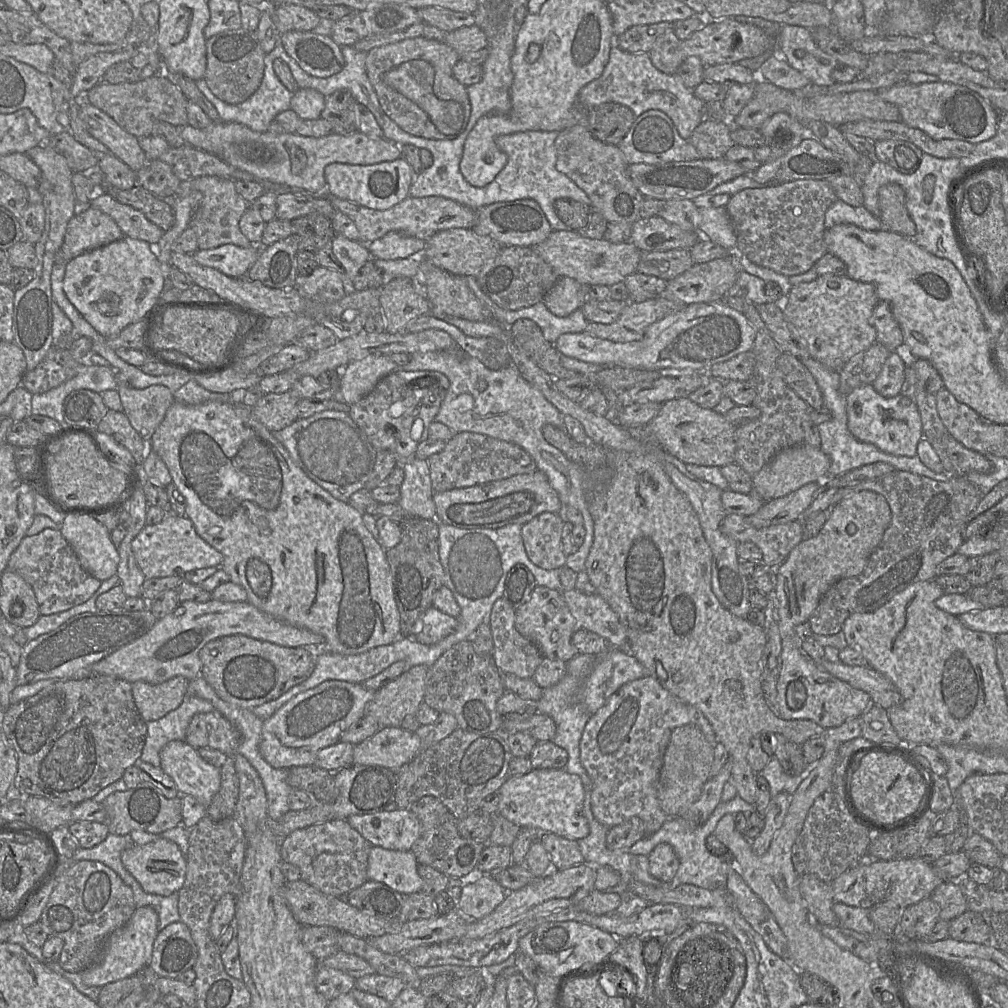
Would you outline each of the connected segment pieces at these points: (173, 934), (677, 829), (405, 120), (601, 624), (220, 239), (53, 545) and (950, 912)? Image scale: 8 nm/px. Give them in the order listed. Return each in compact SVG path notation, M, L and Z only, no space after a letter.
M181 921L173 922L155 938L149 967L160 977L177 978L193 967L197 955L188 926Z
M736 795L729 802L721 802L701 828L692 830L688 828L683 819L669 818L656 833L639 840L628 851L636 855L649 856L658 844L667 843L673 847L679 858L678 871L670 882L671 890L682 884L690 884L710 891L724 888L729 865L735 864L727 864L711 854L706 841L711 834L715 835L716 826L724 815L744 812L757 812L757 810L754 805L747 803L739 795Z
M425 37L408 38L371 49L366 55L366 73L385 114L410 135L426 139L452 140L465 130L471 112L467 87L453 76L457 52L445 42Z
M575 588L572 590L565 590L562 595L580 628L603 637L613 648L627 650L628 638L626 631L617 614L601 596L595 593L584 594Z
M201 176L181 181L178 195L189 194L194 190L202 193L202 200L194 211L190 222L190 227L197 235L199 250L212 249L225 244L234 244L243 248L253 245L239 228L239 221L249 203L238 194L235 180L218 176Z
M47 528L36 535L25 536L11 554L6 570L20 575L33 588L43 616L85 603L102 583L83 569L72 547L57 529Z
M944 881L929 897L940 906L941 920L951 921L967 911L966 899L959 881Z

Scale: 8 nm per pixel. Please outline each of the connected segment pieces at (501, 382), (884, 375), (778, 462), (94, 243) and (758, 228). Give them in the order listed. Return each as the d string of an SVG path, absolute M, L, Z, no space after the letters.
M460 348L445 351L415 352L410 355L410 360L403 366L396 367L396 371L436 371L444 374L450 386L440 409L435 416L435 421L441 422L454 433L473 432L484 434L493 438L514 443L528 452L536 463L537 470L543 472L558 494L563 507L574 507L578 509L584 520L586 531L583 544L580 548L567 556L565 566L578 573L585 570L585 561L594 540L594 522L588 509L588 496L590 493L590 474L583 467L569 460L565 454L551 445L543 436L543 427L551 424L565 430L563 416L558 408L552 404L543 393L528 382L520 373L519 369L510 364L500 370L491 370L477 358L466 355Z
M899 346L895 352L891 352L878 377L872 383L875 391L885 398L895 397L902 392L905 381L903 355L908 354L905 351L902 352L902 346Z
M806 443L786 448L752 477L753 491L765 502L784 497L811 482L822 482L828 477L830 458L821 448Z
M90 204L79 206L77 213L67 225L58 258L69 261L123 236L122 231L109 215Z
M802 179L732 195L726 206L736 235L736 253L787 277L803 274L827 252L825 214L837 200L826 180Z

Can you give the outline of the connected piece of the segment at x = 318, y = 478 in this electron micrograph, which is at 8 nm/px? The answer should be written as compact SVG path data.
M325 410L272 433L311 480L342 502L347 503L353 493L364 488L373 470L376 450L346 412Z

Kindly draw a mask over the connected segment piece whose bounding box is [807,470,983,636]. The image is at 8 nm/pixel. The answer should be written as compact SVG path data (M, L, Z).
M895 470L855 486L839 488L833 496L833 505L863 490L875 491L886 499L891 509L890 525L870 554L862 573L839 580L822 596L807 621L813 634L837 634L851 614L872 612L911 584L934 579L937 566L957 553L962 545L967 519L983 497L978 486L962 473L950 475L947 481L941 482Z

